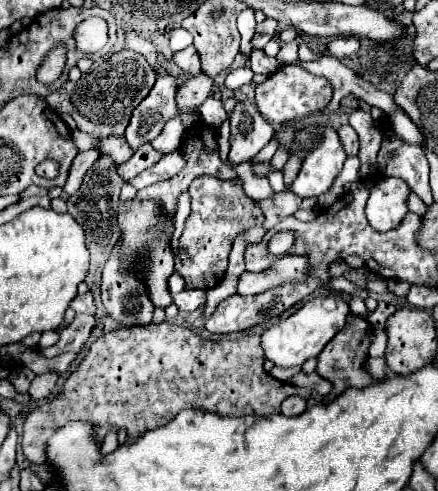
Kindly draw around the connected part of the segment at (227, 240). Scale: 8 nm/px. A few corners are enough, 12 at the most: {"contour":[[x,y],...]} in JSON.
{"contour":[[239,180],[191,182],[175,270],[221,282],[235,236],[263,224]]}

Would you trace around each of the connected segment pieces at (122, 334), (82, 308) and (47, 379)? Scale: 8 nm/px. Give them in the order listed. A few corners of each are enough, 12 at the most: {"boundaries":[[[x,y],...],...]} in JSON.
{"boundaries":[[[171,322],[103,334],[23,452],[71,420],[137,440],[185,408],[271,416],[311,390],[263,370],[259,334]],[[93,294],[75,296],[71,308],[75,312],[95,314]],[[35,376],[29,394],[47,400],[57,386],[57,376]]]}

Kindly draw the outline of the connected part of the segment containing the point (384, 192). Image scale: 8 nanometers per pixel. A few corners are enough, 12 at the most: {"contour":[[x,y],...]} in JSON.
{"contour":[[399,178],[379,180],[367,200],[377,232],[397,228],[411,188]]}

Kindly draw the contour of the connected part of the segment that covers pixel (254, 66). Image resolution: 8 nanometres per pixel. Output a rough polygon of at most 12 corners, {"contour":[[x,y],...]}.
{"contour":[[263,50],[251,52],[251,70],[255,74],[275,72],[281,64],[265,56]]}

